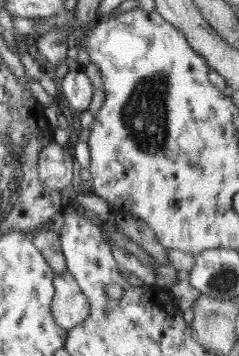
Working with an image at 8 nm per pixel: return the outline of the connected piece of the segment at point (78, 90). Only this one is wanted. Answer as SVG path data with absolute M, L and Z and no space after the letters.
M84 69L70 71L59 81L61 92L68 100L67 104L74 110L88 110L95 88Z

